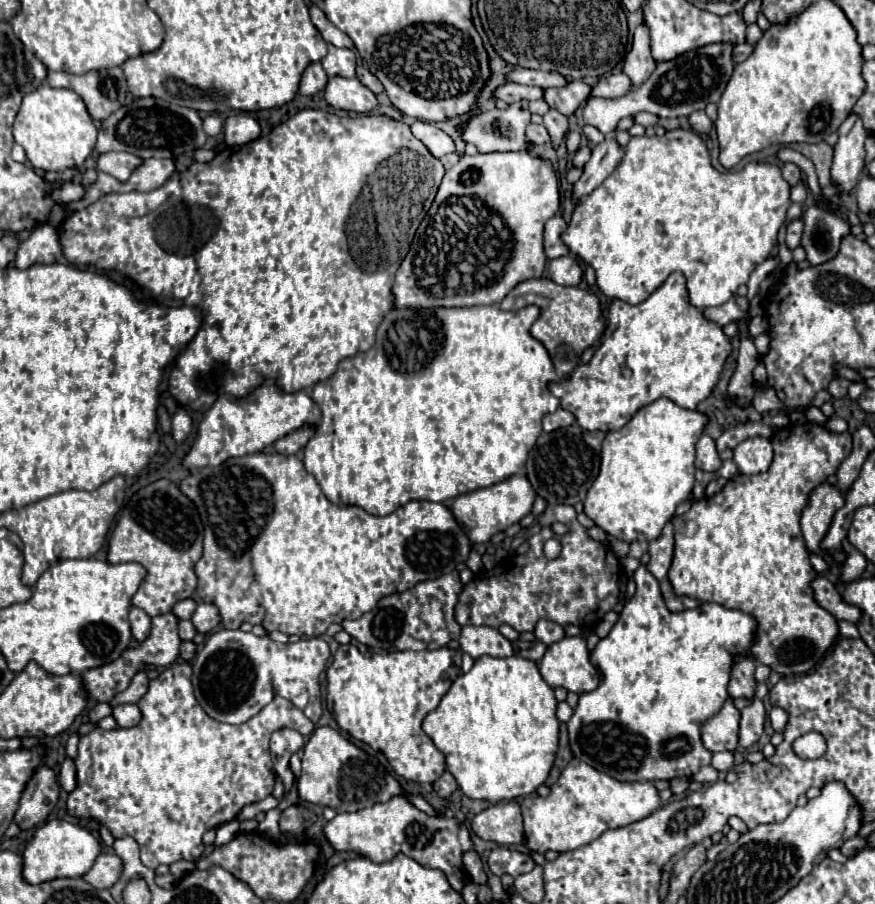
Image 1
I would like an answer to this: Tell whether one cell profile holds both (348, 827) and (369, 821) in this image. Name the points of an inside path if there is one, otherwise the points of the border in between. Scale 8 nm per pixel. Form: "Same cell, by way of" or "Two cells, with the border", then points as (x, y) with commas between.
Same cell, by way of (358, 824)

